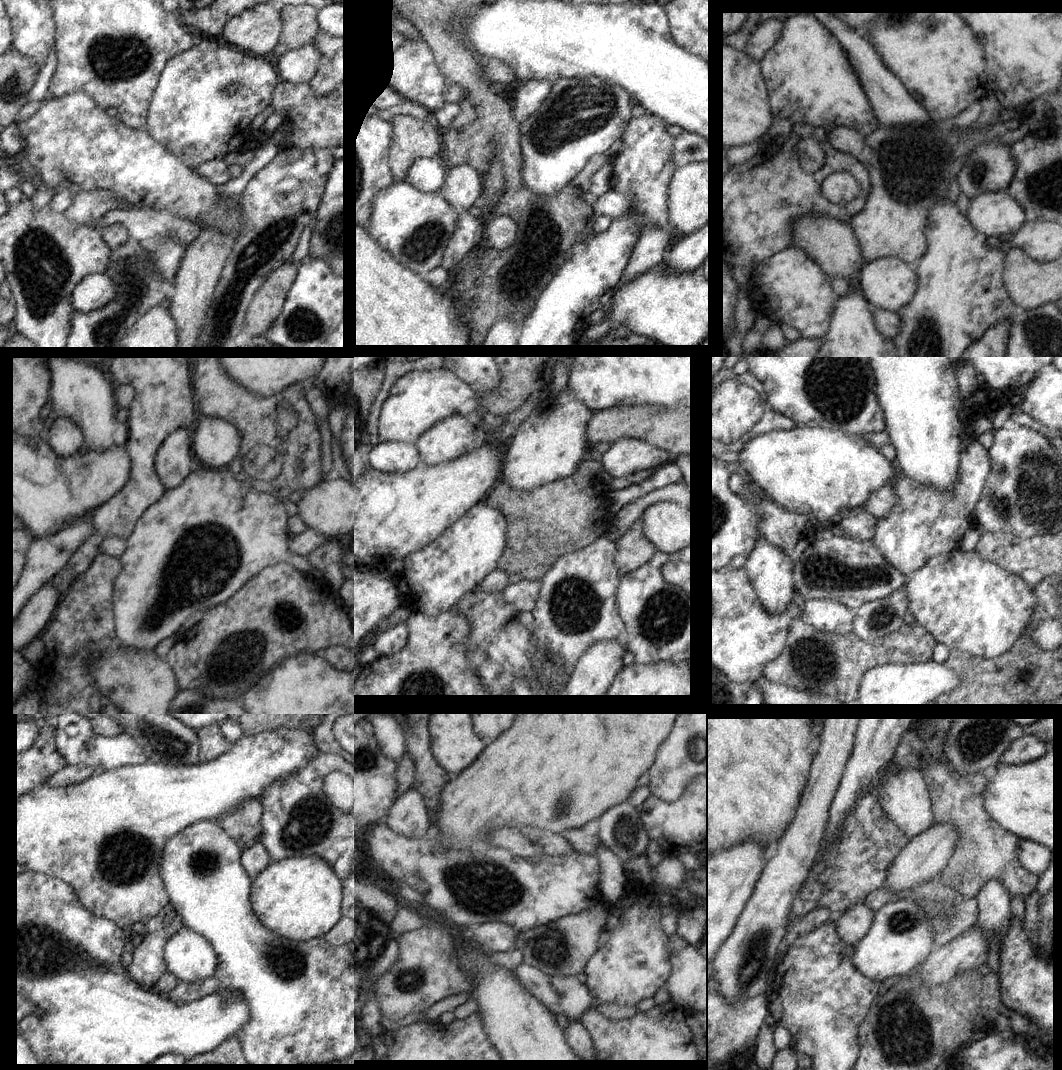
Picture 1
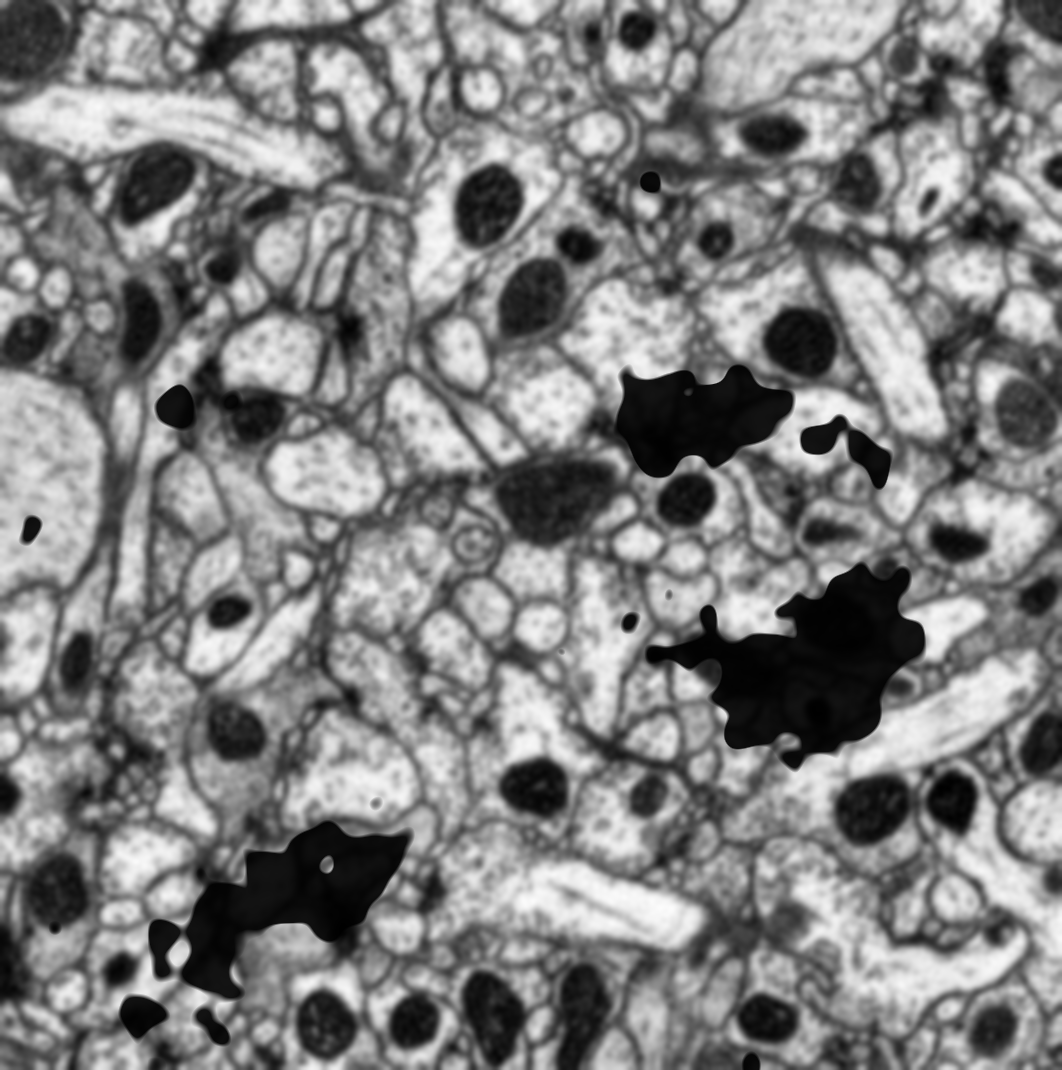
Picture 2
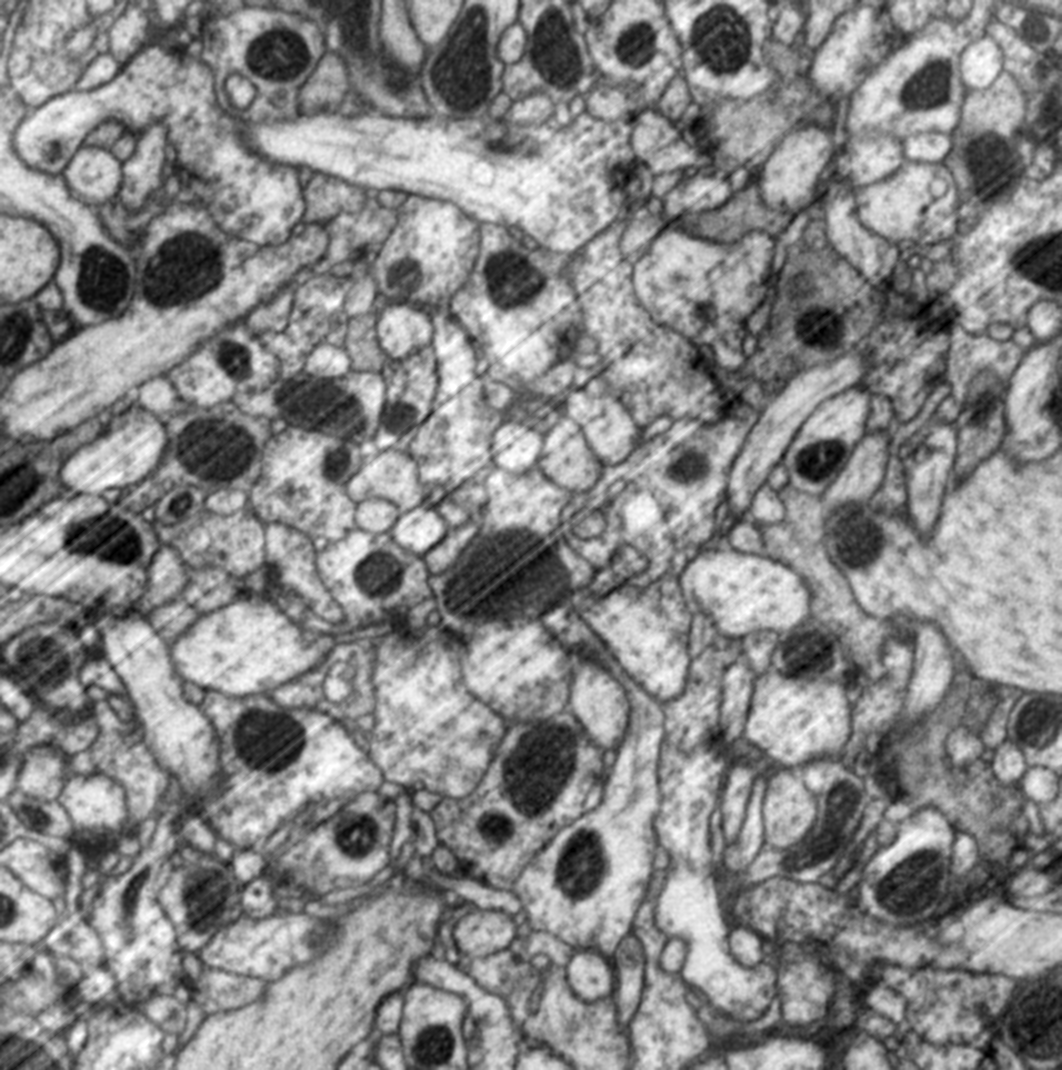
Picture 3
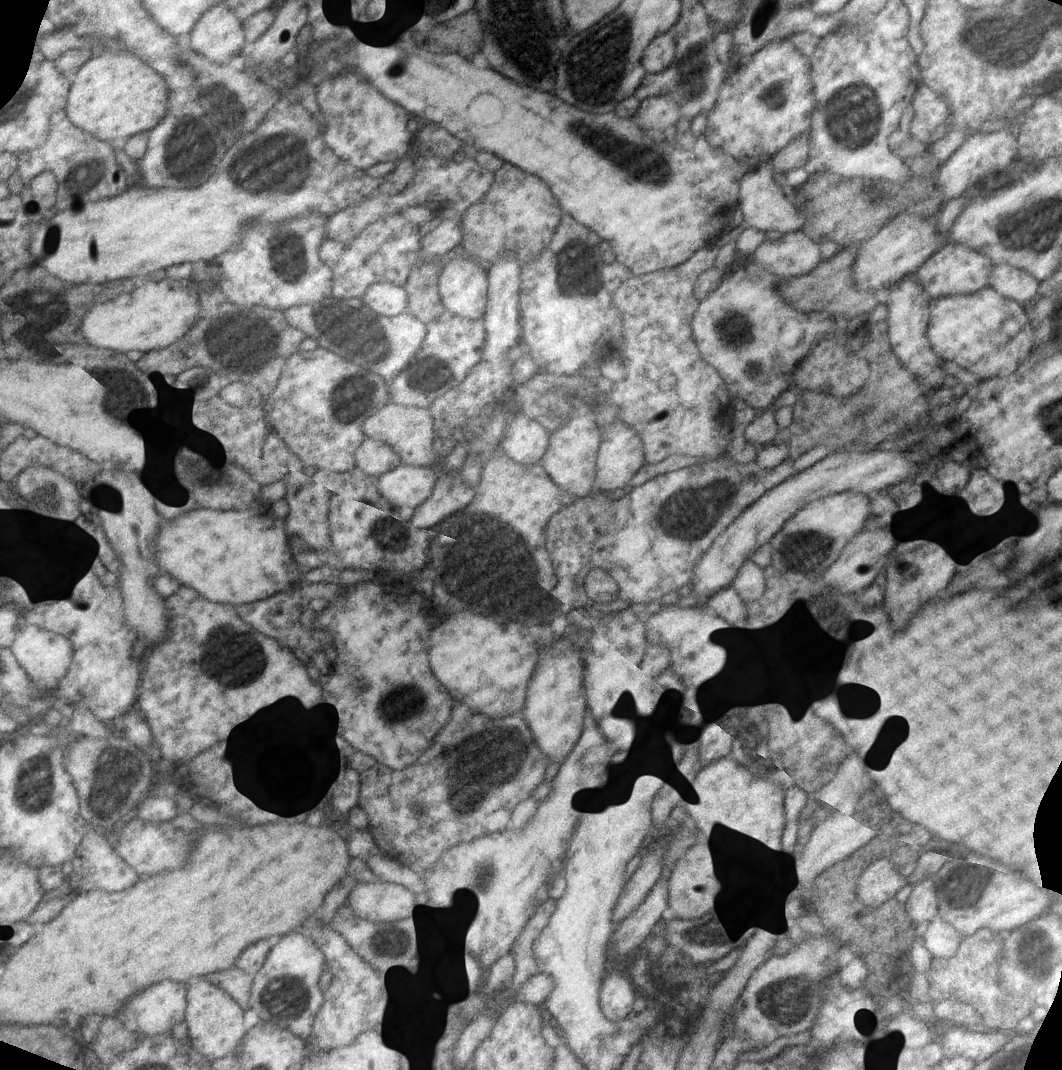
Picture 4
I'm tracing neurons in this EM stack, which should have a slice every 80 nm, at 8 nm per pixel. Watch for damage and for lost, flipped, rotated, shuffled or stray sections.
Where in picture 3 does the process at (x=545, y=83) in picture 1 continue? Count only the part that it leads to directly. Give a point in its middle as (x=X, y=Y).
(x=966, y=856)

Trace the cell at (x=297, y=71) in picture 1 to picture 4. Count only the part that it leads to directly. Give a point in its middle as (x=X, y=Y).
(x=446, y=236)

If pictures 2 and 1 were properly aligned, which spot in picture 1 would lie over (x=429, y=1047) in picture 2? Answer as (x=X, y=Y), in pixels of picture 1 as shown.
(x=674, y=645)

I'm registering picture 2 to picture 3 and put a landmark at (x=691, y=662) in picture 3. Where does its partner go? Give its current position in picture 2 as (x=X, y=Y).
(x=374, y=404)

